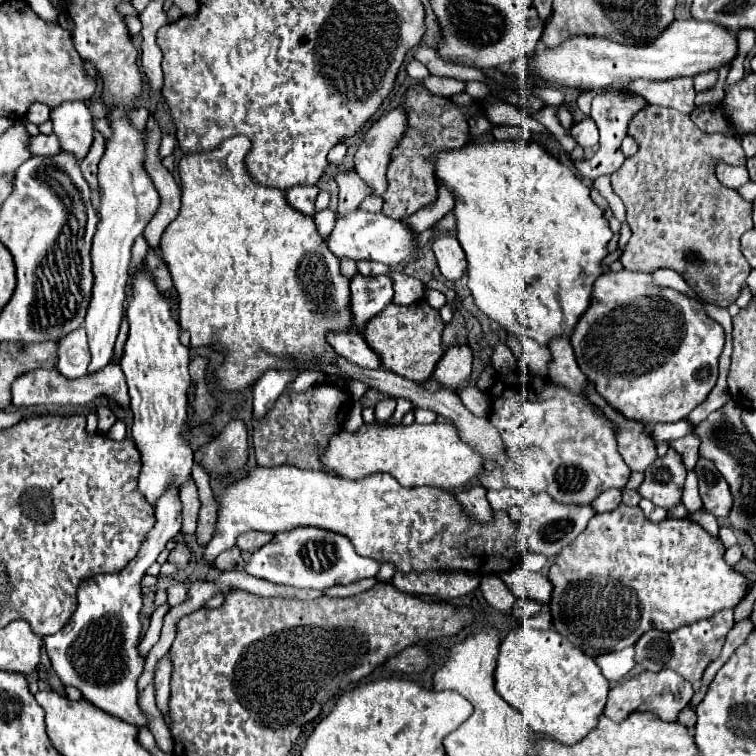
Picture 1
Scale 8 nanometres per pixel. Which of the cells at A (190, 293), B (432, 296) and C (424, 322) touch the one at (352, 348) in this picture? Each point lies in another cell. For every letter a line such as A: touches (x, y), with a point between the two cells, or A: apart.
A: touches (334, 331)
B: apart
C: touches (372, 349)

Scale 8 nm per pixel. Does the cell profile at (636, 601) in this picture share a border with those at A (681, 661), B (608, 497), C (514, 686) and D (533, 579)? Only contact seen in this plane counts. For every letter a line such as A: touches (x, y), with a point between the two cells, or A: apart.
A: touches (682, 625)
B: touches (609, 510)
C: touches (573, 643)
D: touches (552, 590)

